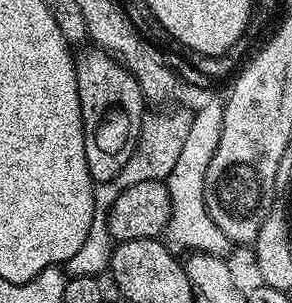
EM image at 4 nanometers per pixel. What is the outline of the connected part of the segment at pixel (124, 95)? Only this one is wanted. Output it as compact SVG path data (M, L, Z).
M89 49L75 57L74 71L84 124L84 160L88 160L91 182L98 183L120 176L120 170L132 158L148 103L126 66L105 50Z

